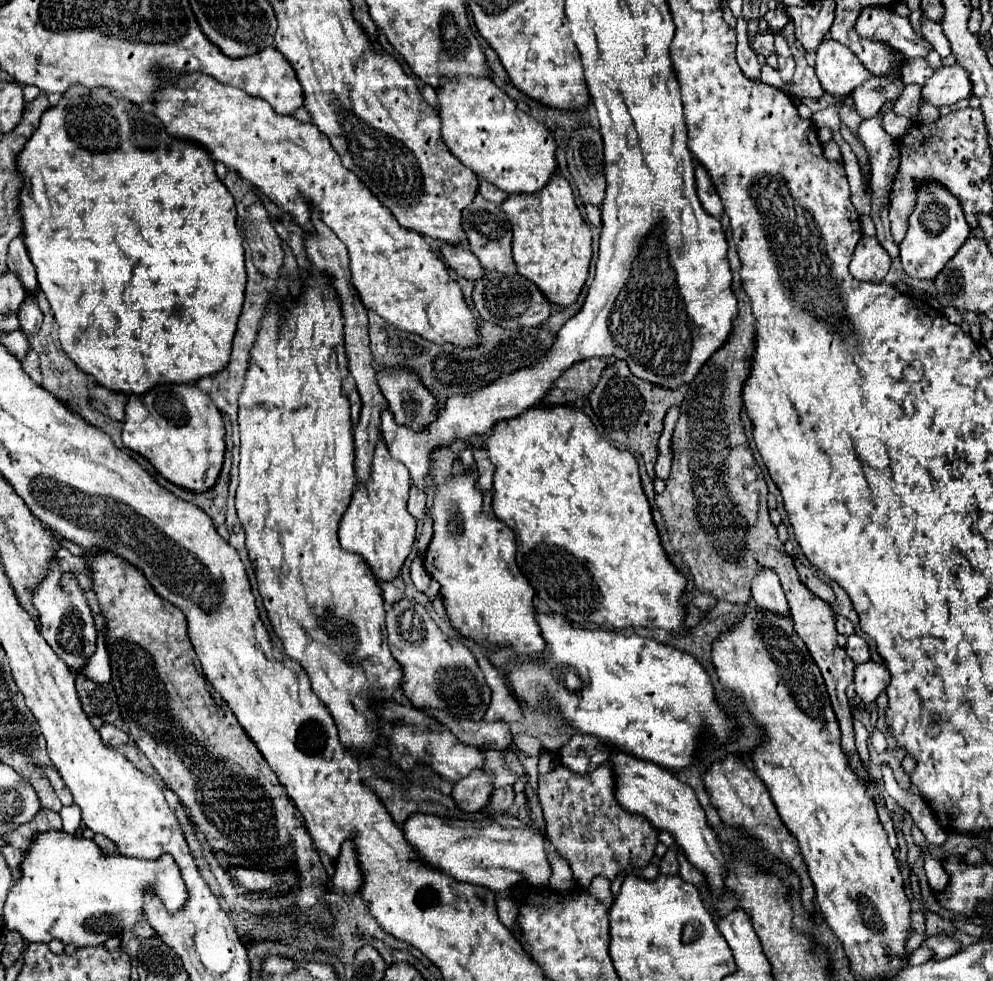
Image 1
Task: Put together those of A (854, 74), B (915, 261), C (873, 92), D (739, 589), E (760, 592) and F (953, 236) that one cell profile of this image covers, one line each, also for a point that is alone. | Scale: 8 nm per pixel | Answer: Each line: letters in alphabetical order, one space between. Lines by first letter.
A
B F
C
D
E

